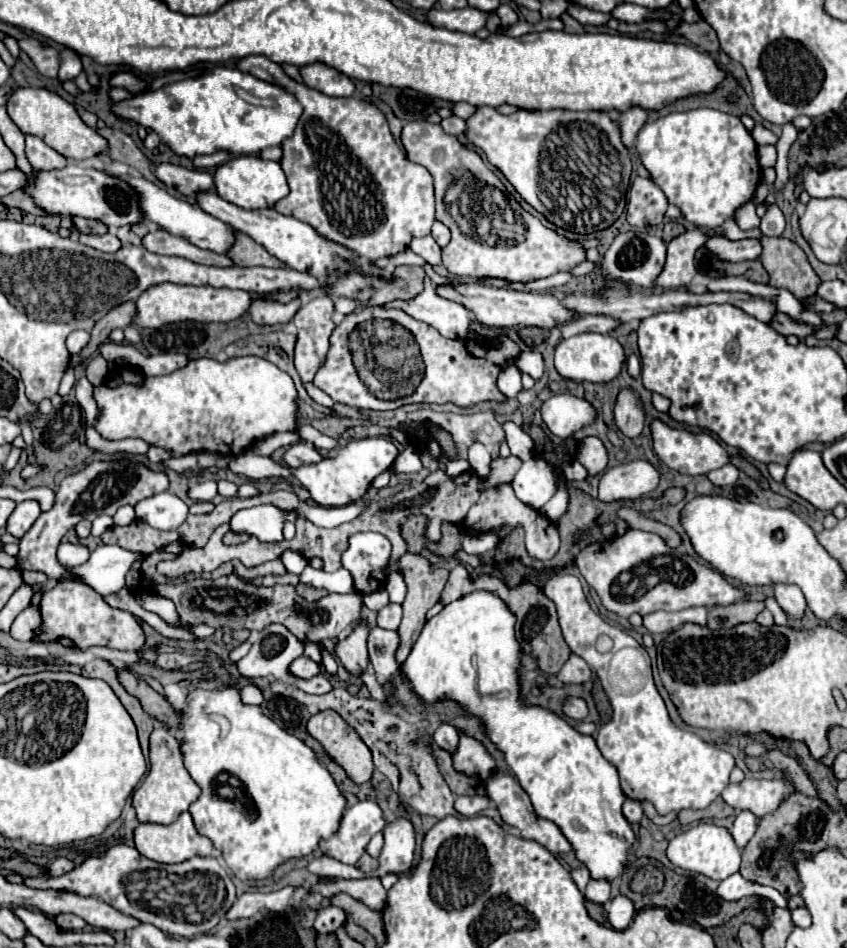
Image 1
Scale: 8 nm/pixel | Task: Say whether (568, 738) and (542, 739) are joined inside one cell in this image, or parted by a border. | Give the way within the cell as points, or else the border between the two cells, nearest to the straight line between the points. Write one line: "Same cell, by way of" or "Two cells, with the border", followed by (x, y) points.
Same cell, by way of (556, 737)

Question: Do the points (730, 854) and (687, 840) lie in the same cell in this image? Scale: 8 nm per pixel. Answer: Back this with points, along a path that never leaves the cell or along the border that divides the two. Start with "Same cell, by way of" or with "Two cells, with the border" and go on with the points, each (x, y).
Same cell, by way of (706, 852)

